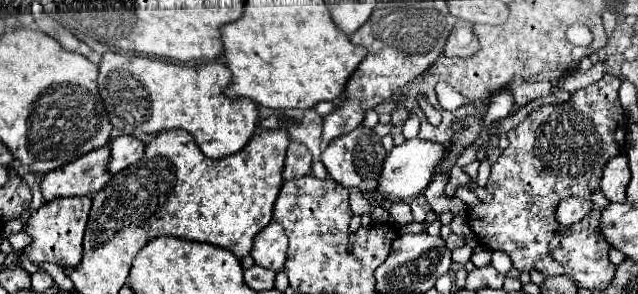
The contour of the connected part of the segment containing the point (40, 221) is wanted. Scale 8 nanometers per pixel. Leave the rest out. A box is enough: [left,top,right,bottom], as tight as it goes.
[23,196,91,268]

